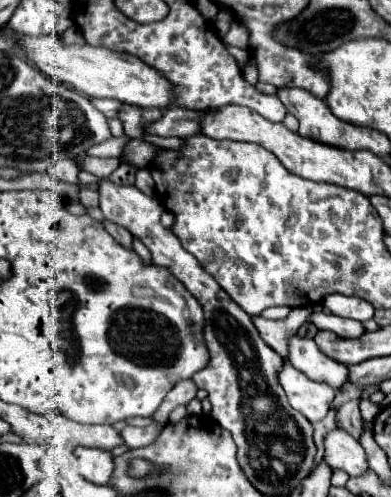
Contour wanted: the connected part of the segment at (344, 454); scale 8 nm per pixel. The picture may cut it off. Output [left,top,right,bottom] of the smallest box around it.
[325,429,369,477]

